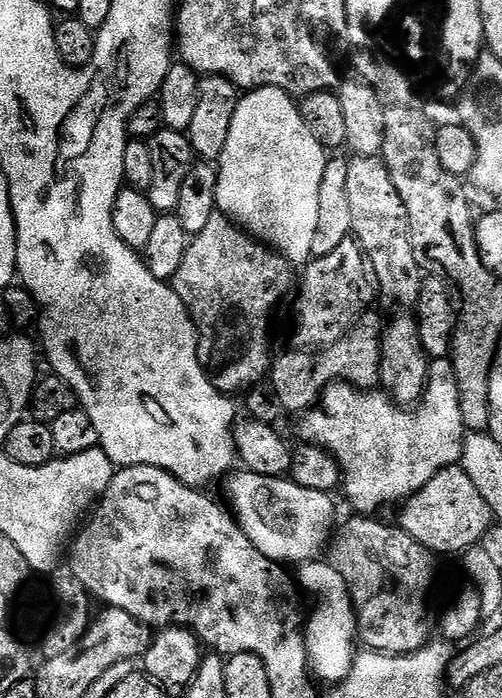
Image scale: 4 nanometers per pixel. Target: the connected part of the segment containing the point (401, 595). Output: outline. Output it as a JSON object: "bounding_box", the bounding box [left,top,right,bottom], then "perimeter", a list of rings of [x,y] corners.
{"bounding_box":[326,514,434,654],"perimeter":[[[364,514],[353,515],[353,520],[348,520],[344,525],[337,527],[335,529],[334,535],[331,537],[330,543],[326,548],[326,562],[332,569],[339,574],[344,583],[344,588],[348,593],[348,598],[352,602],[353,608],[356,610],[356,615],[358,617],[359,623],[364,624],[368,627],[368,633],[363,633],[362,640],[364,640],[369,649],[375,650],[377,652],[391,652],[393,654],[407,654],[410,652],[416,652],[420,648],[425,648],[427,644],[433,643],[434,636],[432,636],[432,628],[434,620],[428,617],[428,587],[432,584],[432,560],[433,557],[430,555],[428,549],[423,548],[420,543],[414,538],[410,538],[410,534],[406,534],[406,530],[402,530],[395,523],[383,524],[382,521],[376,520],[380,518],[369,518]]]}

